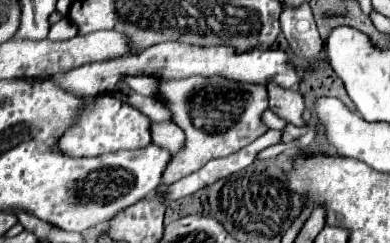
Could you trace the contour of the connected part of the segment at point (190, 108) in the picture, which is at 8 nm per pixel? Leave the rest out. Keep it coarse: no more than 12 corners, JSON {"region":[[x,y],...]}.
{"region":[[221,77],[161,81],[185,131],[171,185],[267,127],[267,89]]}

